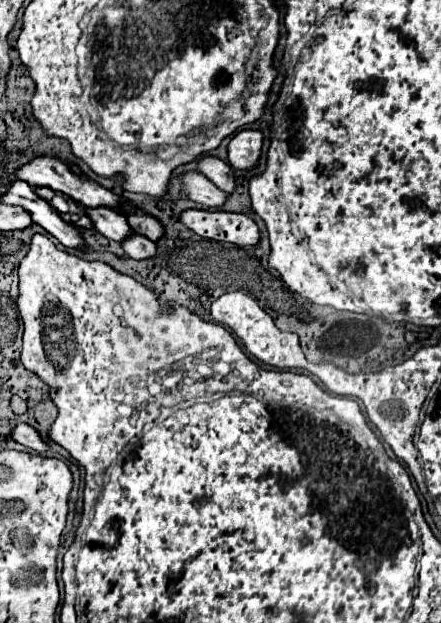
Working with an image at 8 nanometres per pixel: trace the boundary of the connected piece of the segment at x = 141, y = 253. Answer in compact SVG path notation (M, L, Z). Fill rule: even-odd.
M134 233L132 237L128 237L128 241L124 241L122 249L124 249L124 253L126 253L128 257L132 257L132 259L136 259L136 261L150 259L150 257L156 255L156 243L148 241L146 237L136 235L136 233Z

